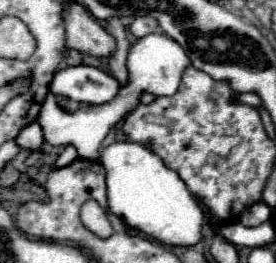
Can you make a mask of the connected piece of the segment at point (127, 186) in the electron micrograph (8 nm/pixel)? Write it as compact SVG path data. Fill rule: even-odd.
M122 141L112 143L102 151L100 163L106 169L108 209L124 219L124 223L164 245L192 247L202 239L202 225L206 221L204 211L178 173L168 169L156 153L138 143Z

